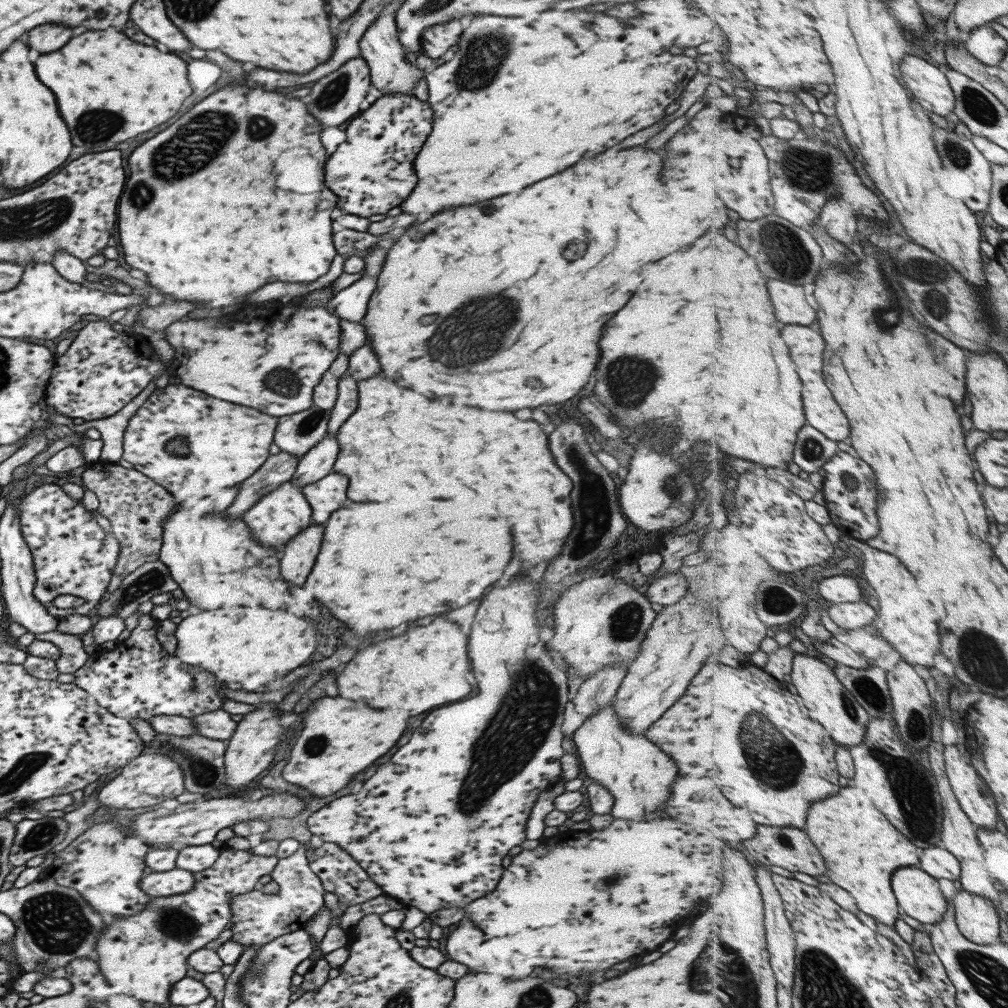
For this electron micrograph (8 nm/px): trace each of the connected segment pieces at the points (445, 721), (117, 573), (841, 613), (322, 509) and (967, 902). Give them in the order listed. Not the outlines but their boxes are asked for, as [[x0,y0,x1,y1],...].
[[308,576,569,916],[82,460,176,596],[829,600,878,630],[301,471,349,524],[950,890,1003,945]]

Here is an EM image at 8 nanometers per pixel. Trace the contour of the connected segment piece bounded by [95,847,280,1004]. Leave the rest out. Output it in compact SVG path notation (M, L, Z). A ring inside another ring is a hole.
M223 847L219 858L210 868L193 873L195 883L192 890L167 897L150 897L146 906L136 916L115 916L112 924L103 926L95 946L99 971L112 987L112 991L120 991L147 1004L168 1002L170 989L186 977L186 964L190 954L209 946L221 932L230 928L230 922L233 920L233 906L230 900L238 894L254 890L258 886L258 879L264 874L271 874L279 860L276 855L260 856L252 850Z

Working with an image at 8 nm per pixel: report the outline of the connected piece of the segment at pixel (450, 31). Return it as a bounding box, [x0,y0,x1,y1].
[422,19,461,58]

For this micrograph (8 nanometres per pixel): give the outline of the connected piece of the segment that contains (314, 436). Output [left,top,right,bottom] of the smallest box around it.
[273,404,330,460]

